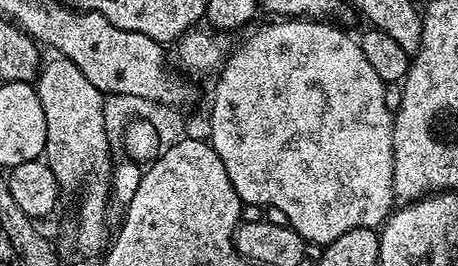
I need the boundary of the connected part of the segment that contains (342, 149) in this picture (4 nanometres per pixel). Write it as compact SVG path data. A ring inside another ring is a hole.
M272 20L269 26L261 28L257 34L252 34L236 51L227 55L226 61L218 71L220 79L216 82L216 91L212 94L212 132L210 144L214 152L222 160L226 168L226 176L230 184L238 192L241 203L252 206L273 206L279 217L293 230L300 233L305 243L316 245L316 248L329 246L338 236L344 236L354 228L371 230L379 227L394 209L392 193L392 115L385 100L386 84L370 68L366 56L362 53L359 41L351 38L344 30L338 30L336 25L328 20Z

